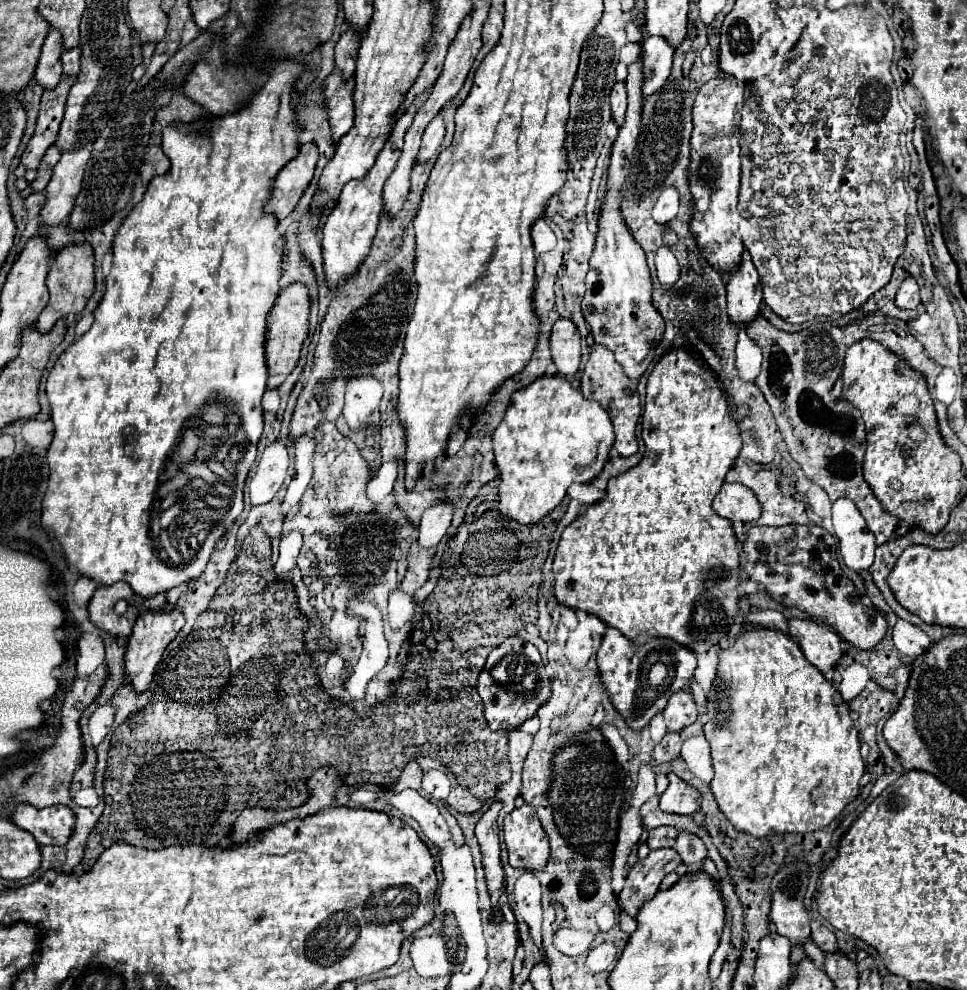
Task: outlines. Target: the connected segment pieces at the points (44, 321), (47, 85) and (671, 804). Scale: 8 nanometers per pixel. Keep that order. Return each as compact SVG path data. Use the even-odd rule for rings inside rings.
M78 244L78 246L66 246L60 250L50 266L46 286L50 292L48 306L42 310L42 314L36 320L36 330L40 334L50 332L50 328L56 324L56 320L66 318L70 314L80 314L86 306L86 300L94 292L94 256L90 244Z
M48 32L42 50L40 50L40 58L36 64L36 72L34 72L34 80L44 88L44 90L52 90L56 88L60 76L62 76L62 68L60 68L60 54L64 48L60 48L60 36L56 36L56 32Z
M668 774L668 780L666 792L660 796L660 808L674 814L694 814L700 808L700 792L676 774Z

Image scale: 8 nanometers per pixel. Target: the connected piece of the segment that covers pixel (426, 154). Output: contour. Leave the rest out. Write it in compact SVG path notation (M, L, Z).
M436 116L436 120L432 120L432 122L428 124L426 132L424 132L422 146L420 146L420 152L418 152L418 160L420 160L420 162L430 160L430 158L438 152L442 140L444 140L444 122L442 122L440 116Z

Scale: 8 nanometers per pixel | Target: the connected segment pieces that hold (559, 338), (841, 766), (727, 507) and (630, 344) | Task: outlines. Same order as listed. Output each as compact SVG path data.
M558 320L552 328L550 348L552 360L558 368L558 374L564 378L574 378L580 366L580 334L570 320Z
M752 628L738 634L738 638L734 640L734 646L720 650L718 672L716 672L712 690L708 694L706 716L708 716L708 722L704 724L704 734L712 748L712 768L714 768L714 778L710 782L710 788L718 802L718 808L732 822L736 830L758 836L758 838L768 834L784 834L784 832L814 832L830 824L844 810L844 806L858 796L860 778L864 774L864 760L860 756L860 736L858 736L858 730L854 728L850 706L844 702L840 692L834 688L834 684L828 682L820 670L812 668L808 660L804 660L800 646L792 642L788 634L774 628Z
M724 482L714 498L714 510L732 522L752 522L762 514L756 494L744 484Z
M642 50L636 62L628 64L628 110L626 122L620 126L618 138L612 144L612 154L608 168L604 172L604 190L600 194L600 210L598 210L598 238L590 258L590 270L586 274L586 294L582 298L582 312L586 322L592 326L592 336L598 344L610 348L616 356L616 362L624 368L624 374L632 380L638 380L650 362L654 360L654 348L664 332L664 318L652 304L652 276L646 260L644 248L636 242L626 220L622 216L622 190L630 172L630 160L636 150L636 142L640 136L640 120L644 106L644 62Z

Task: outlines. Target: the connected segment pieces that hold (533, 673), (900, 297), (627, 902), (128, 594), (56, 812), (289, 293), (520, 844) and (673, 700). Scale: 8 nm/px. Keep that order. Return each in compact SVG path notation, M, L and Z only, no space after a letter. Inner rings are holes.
M520 636L506 638L490 652L484 670L478 676L476 690L484 702L484 716L490 730L518 728L524 720L536 714L540 704L550 698L550 680L544 674L538 648Z
M906 276L906 280L902 282L902 286L896 294L896 304L898 304L898 308L918 308L920 306L918 284L912 276Z
M674 848L652 850L644 860L638 860L630 868L630 872L626 876L626 884L624 884L622 892L618 894L618 900L620 900L622 908L632 918L636 918L642 904L656 896L662 878L666 874L674 872L674 868L680 862L682 862L680 854Z
M112 584L112 588L96 588L96 592L88 604L88 612L90 612L90 622L96 628L106 630L108 634L128 636L134 622L142 614L142 610L162 610L162 606L166 606L164 594L154 596L152 600L140 600L128 588L128 584ZM116 600L128 602L128 614L120 616L114 612Z
M20 804L12 822L18 828L28 830L40 846L64 846L72 836L76 816L68 806L48 806L38 810L30 804Z
M290 284L284 288L274 306L268 312L266 318L266 340L264 340L264 356L266 356L266 366L268 366L268 388L278 388L286 376L294 370L298 358L300 358L300 348L302 342L306 340L308 334L308 290L302 284Z
M524 804L506 814L504 842L510 866L520 866L524 870L544 870L550 856L550 846L532 804Z
M680 690L674 692L664 708L664 718L666 718L666 726L668 730L682 730L684 726L692 724L696 720L696 706L694 706L694 698L688 690Z

